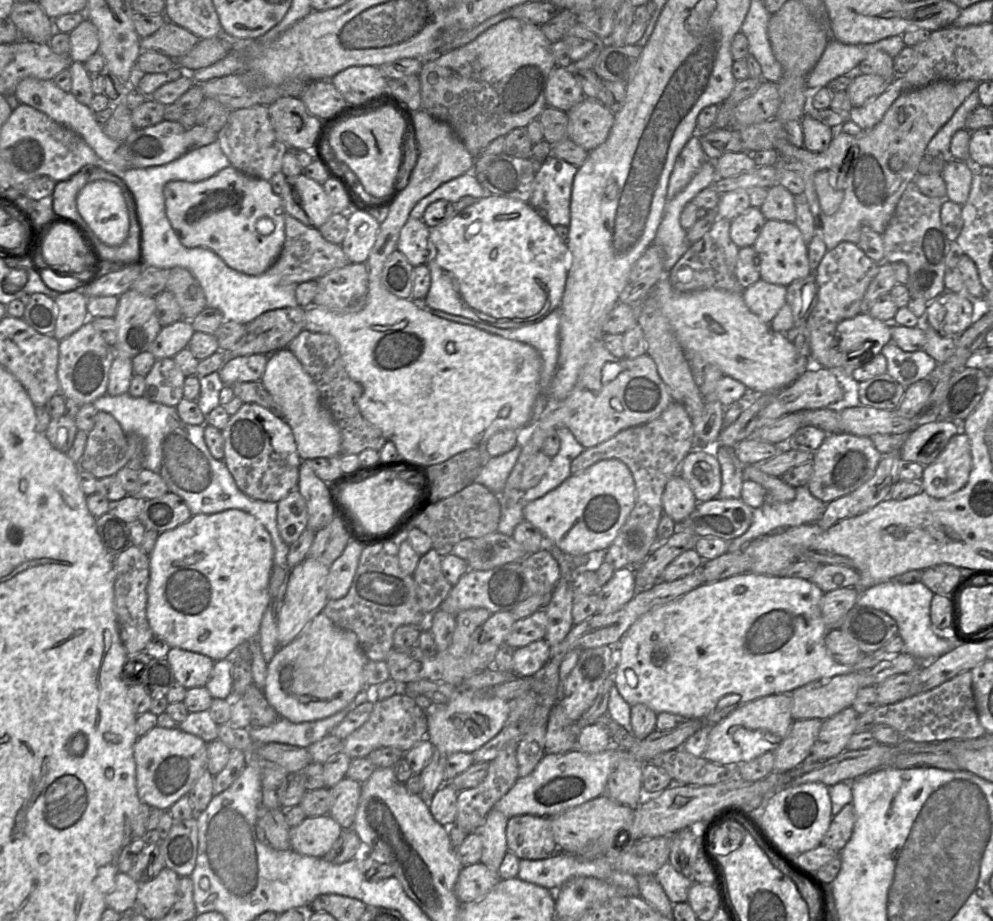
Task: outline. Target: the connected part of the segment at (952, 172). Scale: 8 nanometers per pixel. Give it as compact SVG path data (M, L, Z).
M948 158L942 170L946 184L947 199L964 205L969 197L974 174L974 166L970 161Z

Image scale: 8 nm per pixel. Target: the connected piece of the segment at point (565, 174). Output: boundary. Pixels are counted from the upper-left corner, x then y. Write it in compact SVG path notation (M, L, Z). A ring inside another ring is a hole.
M550 156L535 173L528 203L553 227L570 224L572 183L577 171L575 165Z

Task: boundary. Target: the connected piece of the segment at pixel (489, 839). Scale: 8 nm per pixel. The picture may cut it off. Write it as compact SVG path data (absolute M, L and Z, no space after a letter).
M491 809L477 833L482 840L482 856L480 863L485 864L491 870L497 871L508 851L506 841L506 826L508 818L500 811Z

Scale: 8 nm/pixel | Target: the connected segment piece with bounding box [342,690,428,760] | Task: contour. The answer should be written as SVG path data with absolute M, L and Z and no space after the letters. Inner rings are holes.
M400 690L384 700L374 698L374 707L369 719L343 740L342 752L351 760L367 757L372 751L394 747L406 753L427 737L427 713L415 702L415 696Z

